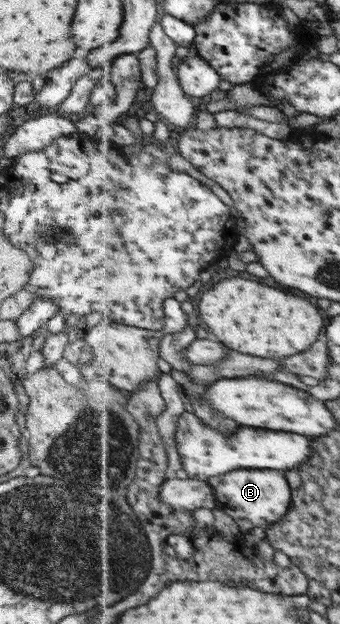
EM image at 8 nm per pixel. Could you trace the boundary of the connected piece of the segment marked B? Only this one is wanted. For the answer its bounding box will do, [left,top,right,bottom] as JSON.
[207,469,293,527]

